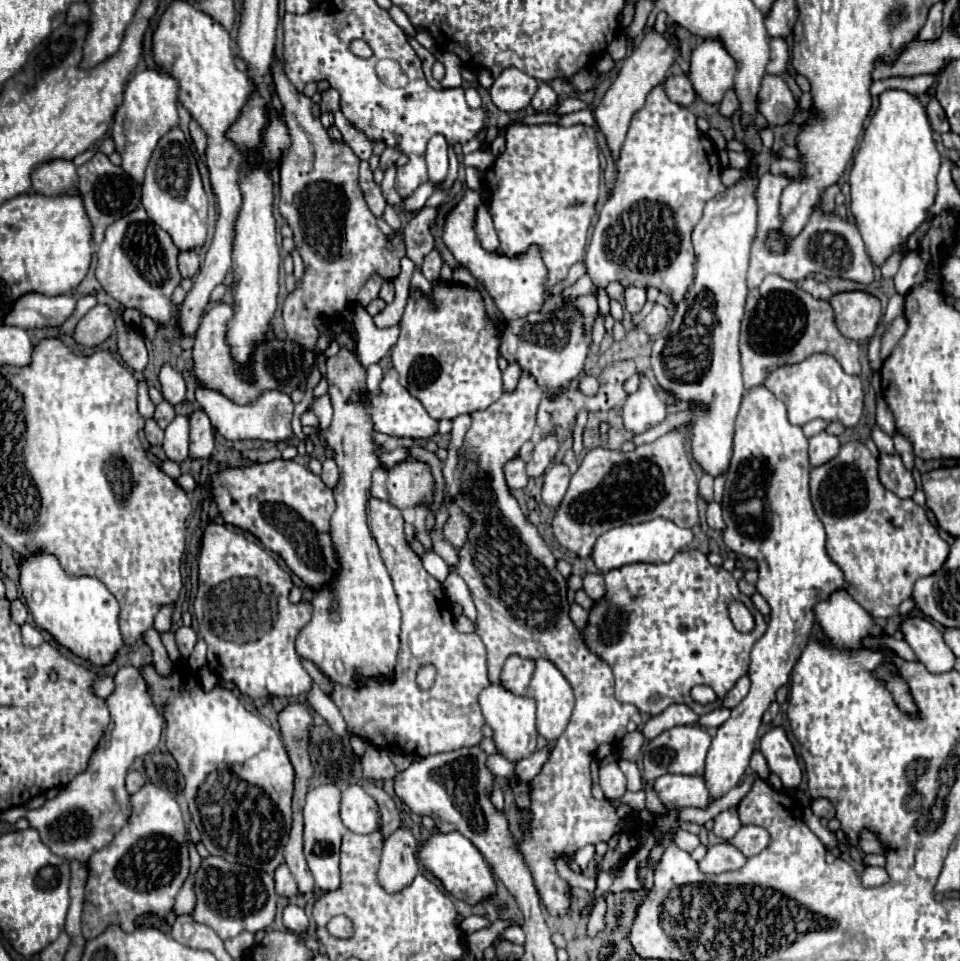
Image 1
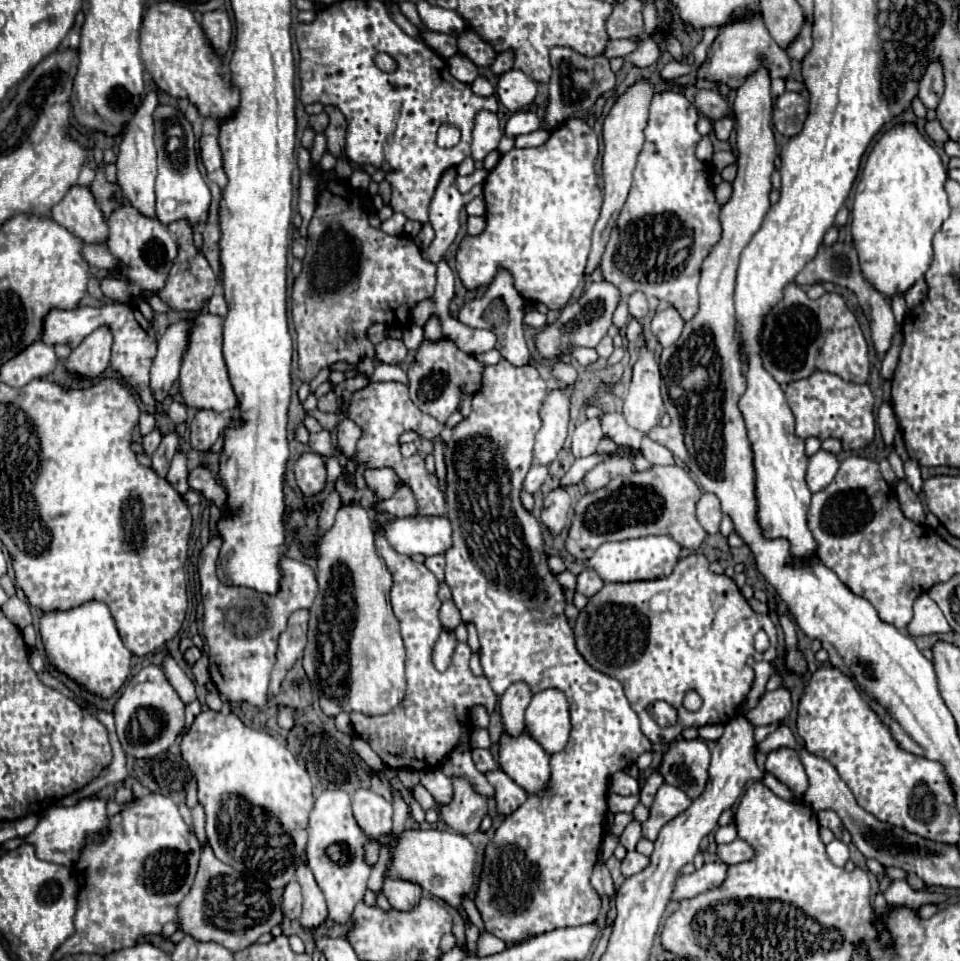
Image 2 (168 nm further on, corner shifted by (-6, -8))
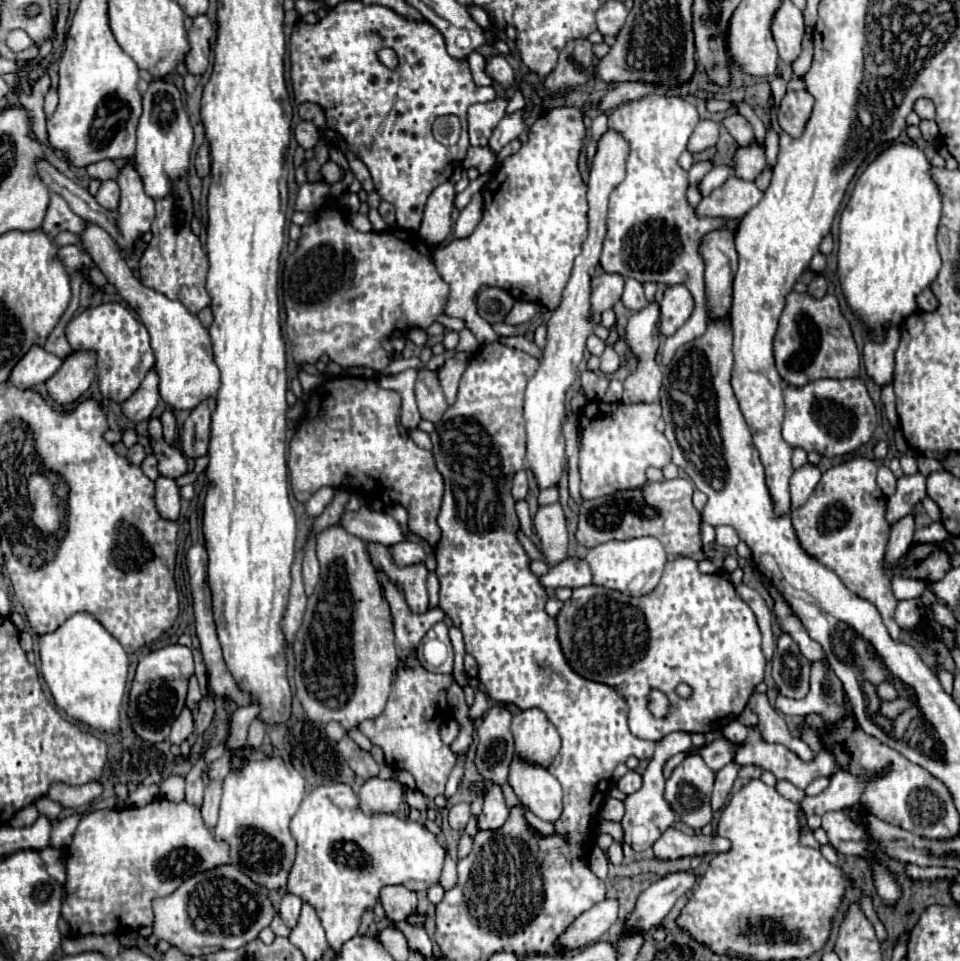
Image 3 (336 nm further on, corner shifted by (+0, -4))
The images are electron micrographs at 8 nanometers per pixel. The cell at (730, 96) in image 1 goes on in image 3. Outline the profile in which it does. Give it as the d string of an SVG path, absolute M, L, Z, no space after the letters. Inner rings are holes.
M704 120L696 126L694 134L690 136L688 152L696 154L696 152L702 152L706 148L712 148L716 144L716 140L718 140L718 124L710 122L710 120Z

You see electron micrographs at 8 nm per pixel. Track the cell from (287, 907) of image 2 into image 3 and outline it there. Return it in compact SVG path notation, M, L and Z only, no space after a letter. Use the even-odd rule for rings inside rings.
M284 894L282 898L282 904L278 908L278 914L282 916L282 922L288 926L288 928L294 928L298 924L298 916L300 916L300 910L302 910L302 900L294 894Z

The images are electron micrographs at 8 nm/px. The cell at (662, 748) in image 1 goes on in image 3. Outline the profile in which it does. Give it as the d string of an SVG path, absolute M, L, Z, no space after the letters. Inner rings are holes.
M692 754L666 780L664 798L686 826L698 830L712 820L712 784L714 772L706 768L700 756Z

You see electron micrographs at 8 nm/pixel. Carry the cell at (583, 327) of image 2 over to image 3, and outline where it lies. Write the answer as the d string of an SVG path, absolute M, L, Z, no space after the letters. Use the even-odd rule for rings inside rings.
M600 274L592 280L592 304L594 304L594 322L598 324L600 312L612 308L624 290L624 278L620 274Z

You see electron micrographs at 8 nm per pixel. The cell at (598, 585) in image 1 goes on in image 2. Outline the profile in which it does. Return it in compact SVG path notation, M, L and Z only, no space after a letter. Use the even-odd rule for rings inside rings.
M584 570L582 574L578 574L578 584L576 590L588 598L592 598L596 592L600 592L604 586L602 578L594 572L594 570Z

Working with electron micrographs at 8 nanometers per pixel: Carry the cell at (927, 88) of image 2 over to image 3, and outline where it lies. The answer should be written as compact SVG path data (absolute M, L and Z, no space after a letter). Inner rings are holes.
M922 98L914 104L914 112L920 116L920 120L934 120L934 104L926 98Z

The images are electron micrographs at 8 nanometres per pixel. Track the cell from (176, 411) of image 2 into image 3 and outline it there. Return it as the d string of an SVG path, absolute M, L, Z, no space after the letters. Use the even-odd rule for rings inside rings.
M166 410L164 414L162 414L162 426L164 426L164 440L168 442L168 444L174 444L174 434L176 434L176 420L174 420L174 414L170 412L170 410Z

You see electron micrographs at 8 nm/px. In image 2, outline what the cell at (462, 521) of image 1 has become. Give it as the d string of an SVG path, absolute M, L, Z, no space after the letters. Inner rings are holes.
M412 516L396 518L388 526L388 542L400 554L436 556L452 548L452 524L448 516Z

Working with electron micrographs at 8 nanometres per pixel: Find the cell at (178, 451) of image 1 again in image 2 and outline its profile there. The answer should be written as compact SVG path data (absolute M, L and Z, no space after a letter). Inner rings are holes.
M178 450L174 454L166 480L172 484L172 488L176 488L176 492L180 492L180 494L188 492L188 488L190 488L188 486L188 456L184 450Z

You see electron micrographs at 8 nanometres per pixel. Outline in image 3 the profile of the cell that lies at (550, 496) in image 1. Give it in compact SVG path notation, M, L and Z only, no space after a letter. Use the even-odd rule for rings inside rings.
M550 504L538 508L534 516L534 528L536 534L540 536L542 544L542 554L548 566L556 566L566 560L566 550L568 550L568 532L566 532L566 522L564 522L564 512L560 504Z

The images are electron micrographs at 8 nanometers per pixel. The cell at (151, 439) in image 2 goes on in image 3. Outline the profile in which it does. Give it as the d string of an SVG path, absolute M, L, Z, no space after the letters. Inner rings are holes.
M134 444L134 446L128 450L128 454L126 454L126 460L128 460L130 464L134 464L134 466L140 466L144 458L146 458L146 452L144 452L144 448L142 448L140 444Z

